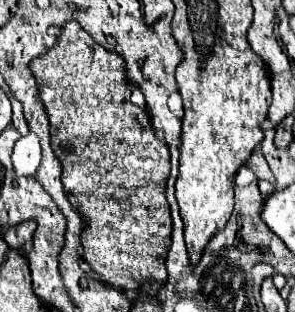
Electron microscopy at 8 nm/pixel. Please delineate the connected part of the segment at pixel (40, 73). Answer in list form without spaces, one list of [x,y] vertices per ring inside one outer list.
[[[69,21],[65,27],[61,27],[57,43],[51,49],[47,49],[45,55],[35,57],[29,63],[29,67],[31,67],[31,73],[37,79],[39,99],[41,99],[41,103],[45,103],[43,107],[45,107],[45,111],[49,115],[49,123],[51,123],[51,147],[53,147],[53,151],[55,151],[57,159],[61,161],[61,167],[63,167],[61,181],[63,181],[65,195],[67,195],[71,207],[85,221],[83,223],[83,233],[81,233],[83,259],[89,263],[91,271],[95,271],[105,283],[109,283],[109,285],[113,285],[117,289],[139,289],[139,285],[155,285],[155,289],[159,289],[167,281],[165,257],[167,257],[167,251],[169,251],[169,245],[171,245],[171,217],[169,217],[169,203],[165,199],[165,181],[167,181],[167,175],[169,175],[169,149],[167,149],[167,145],[163,141],[159,141],[155,137],[155,131],[151,127],[147,111],[141,109],[141,107],[137,107],[137,105],[133,105],[129,101],[131,87],[129,87],[127,77],[125,77],[123,59],[117,53],[107,51],[105,47],[93,43],[93,39],[89,37],[89,33],[83,31],[83,27],[77,21]]]

